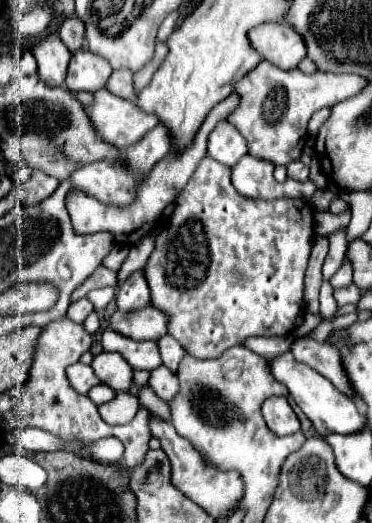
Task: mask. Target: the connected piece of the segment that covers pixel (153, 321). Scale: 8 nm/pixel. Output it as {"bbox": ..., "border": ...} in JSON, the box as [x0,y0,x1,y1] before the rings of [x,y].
{"bbox":[108,305,166,339],"border":[[[152,305],[140,309],[138,313],[114,313],[108,321],[108,327],[130,339],[158,339],[166,335],[166,317],[158,313]]]}

